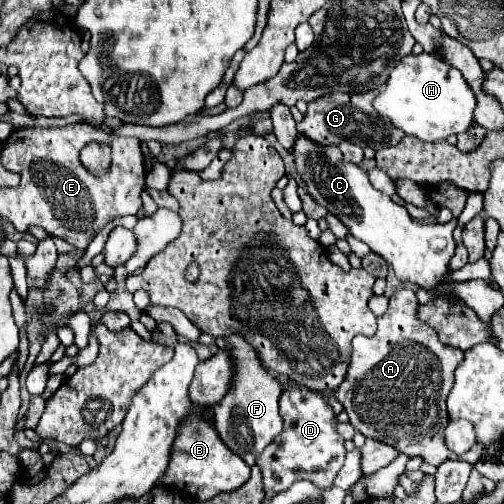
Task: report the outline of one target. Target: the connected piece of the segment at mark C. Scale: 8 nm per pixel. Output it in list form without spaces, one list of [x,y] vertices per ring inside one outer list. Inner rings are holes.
[[[298,134],[290,154],[308,194],[320,206],[328,208],[328,212],[334,214],[354,238],[362,240],[374,254],[382,256],[394,268],[400,280],[418,284],[424,290],[432,290],[444,280],[444,274],[448,272],[448,260],[456,248],[452,232],[458,226],[458,218],[452,218],[446,224],[424,224],[410,220],[406,208],[392,202],[388,194],[376,190],[370,184],[368,174],[358,164],[344,160],[338,146],[312,144],[312,140]]]

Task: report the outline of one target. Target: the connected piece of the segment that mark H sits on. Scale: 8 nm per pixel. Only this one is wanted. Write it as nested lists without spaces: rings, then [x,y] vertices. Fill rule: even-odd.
[[[422,52],[418,56],[408,54],[400,58],[372,106],[380,112],[380,116],[388,118],[392,126],[404,130],[408,136],[416,136],[424,142],[436,142],[470,128],[476,98],[456,68],[444,64],[434,54]]]

